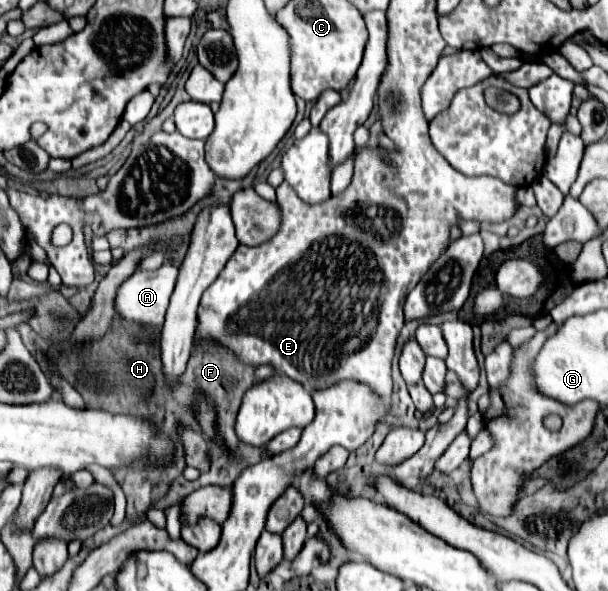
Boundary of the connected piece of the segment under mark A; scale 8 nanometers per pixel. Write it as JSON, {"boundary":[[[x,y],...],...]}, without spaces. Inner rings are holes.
{"boundary":[[[164,262],[158,270],[138,270],[132,278],[128,278],[120,286],[118,296],[116,296],[116,312],[122,318],[138,322],[138,324],[162,326],[172,290],[176,286],[176,278],[178,278],[178,266],[174,266],[170,262]]]}

